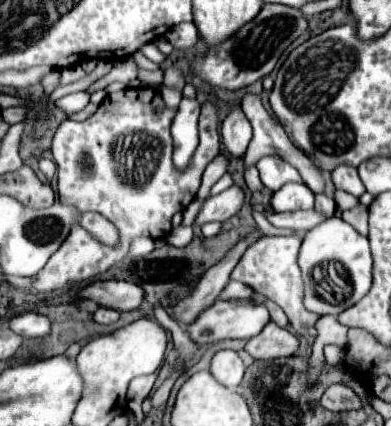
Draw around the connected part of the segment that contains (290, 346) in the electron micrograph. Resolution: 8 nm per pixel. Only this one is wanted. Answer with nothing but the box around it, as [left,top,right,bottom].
[245,321,299,359]

